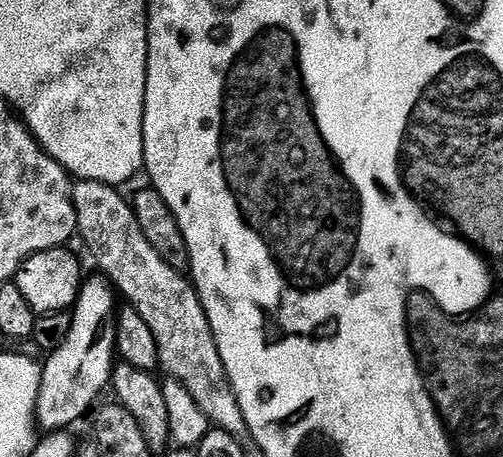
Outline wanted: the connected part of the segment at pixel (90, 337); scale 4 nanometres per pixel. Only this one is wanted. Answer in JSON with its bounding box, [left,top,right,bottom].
[35,277,116,432]

